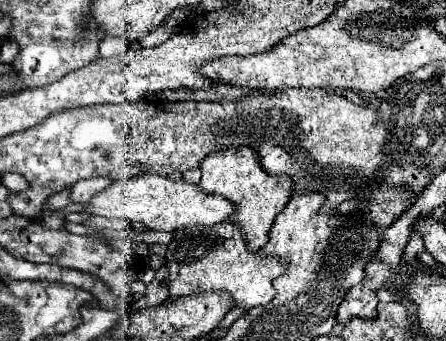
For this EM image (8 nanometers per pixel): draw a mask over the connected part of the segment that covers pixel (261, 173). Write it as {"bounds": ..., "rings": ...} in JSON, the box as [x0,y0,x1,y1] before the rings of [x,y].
{"bounds":[200,145,294,249],"rings":[[[238,145],[214,151],[200,163],[200,169],[202,169],[200,179],[202,191],[218,193],[230,199],[236,205],[236,213],[230,217],[230,221],[238,221],[242,225],[242,233],[248,241],[248,247],[262,249],[268,241],[268,231],[274,225],[278,213],[282,213],[286,203],[290,201],[294,179],[290,179],[290,175],[266,173],[260,165],[258,151],[252,149],[250,145]]]}

